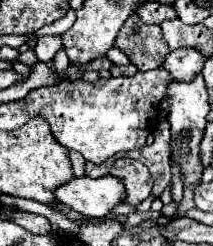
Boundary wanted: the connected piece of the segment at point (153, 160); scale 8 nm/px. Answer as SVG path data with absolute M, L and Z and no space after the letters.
M161 122L157 126L157 130L153 132L155 140L149 146L143 146L141 150L133 150L129 152L129 156L141 160L151 176L153 176L153 194L161 196L161 192L171 184L171 164L169 164L169 156L171 156L171 132L169 132L169 122Z

